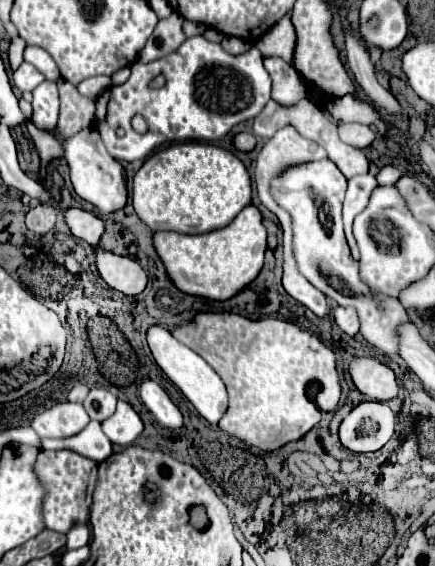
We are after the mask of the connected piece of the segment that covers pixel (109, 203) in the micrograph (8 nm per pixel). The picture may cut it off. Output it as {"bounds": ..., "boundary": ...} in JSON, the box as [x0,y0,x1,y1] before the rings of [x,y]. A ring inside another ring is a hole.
{"bounds":[65,127,127,215],"boundary":[[[89,127],[69,137],[65,141],[65,159],[71,169],[71,183],[75,193],[81,199],[93,203],[103,215],[113,213],[115,203],[127,203],[127,185],[125,185],[123,165],[105,151],[105,145],[95,129]]]}

